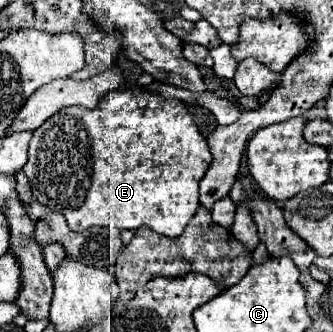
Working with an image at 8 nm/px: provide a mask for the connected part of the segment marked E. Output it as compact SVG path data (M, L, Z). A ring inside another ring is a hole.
M139 88L115 90L93 110L83 106L59 110L33 132L29 162L23 172L31 182L35 200L53 212L61 212L73 232L83 232L91 226L117 230L149 226L163 236L177 238L199 208L199 182L211 160L207 140L201 136L189 106L183 100L163 98Z

